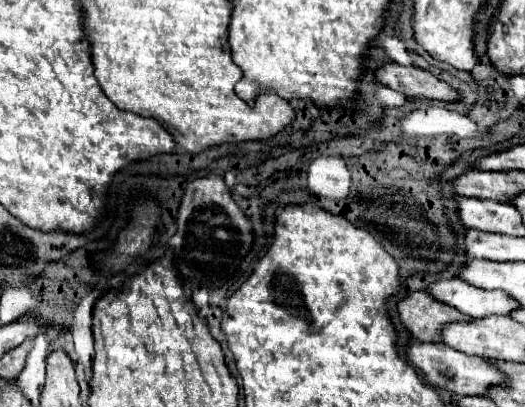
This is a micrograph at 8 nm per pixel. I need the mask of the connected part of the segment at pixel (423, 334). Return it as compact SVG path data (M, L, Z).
M415 291L397 305L401 323L411 331L411 335L423 343L439 343L443 341L441 333L447 323L471 321L471 317L463 315L455 307L437 301L427 291Z

